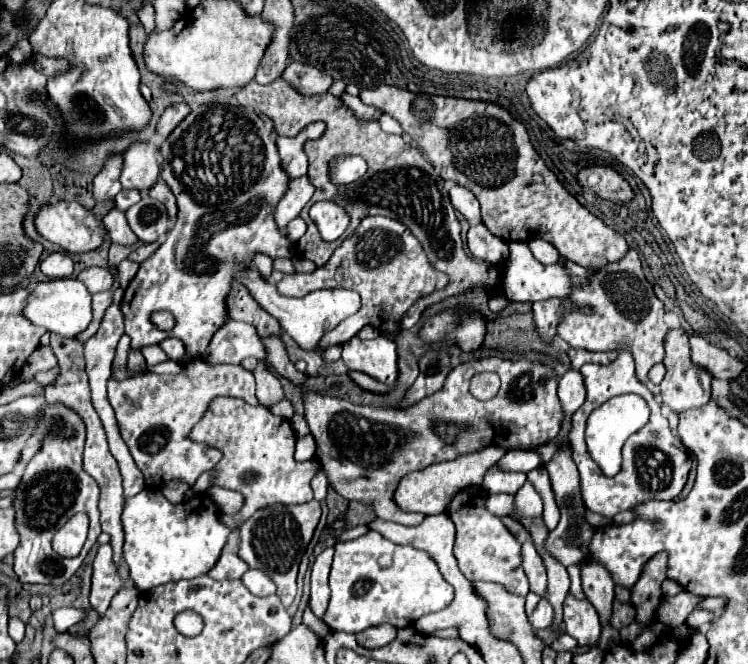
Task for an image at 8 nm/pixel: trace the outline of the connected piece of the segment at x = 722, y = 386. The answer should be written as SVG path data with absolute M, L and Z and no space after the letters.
M714 379L711 382L711 398L718 399L720 395L730 395L730 385L722 379Z

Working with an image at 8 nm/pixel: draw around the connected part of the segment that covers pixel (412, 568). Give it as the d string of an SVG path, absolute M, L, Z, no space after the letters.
M378 531L334 545L334 563L330 571L330 605L324 623L332 631L360 633L354 627L374 627L390 623L394 627L408 627L426 613L448 607L454 599L454 589L444 581L434 561L418 549L400 547Z

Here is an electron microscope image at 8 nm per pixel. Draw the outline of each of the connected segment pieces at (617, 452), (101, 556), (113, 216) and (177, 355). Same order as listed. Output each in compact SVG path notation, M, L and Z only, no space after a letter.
M618 395L592 411L586 427L586 443L588 451L592 453L592 459L600 465L606 476L613 477L620 471L622 445L644 423L648 423L648 405L640 395Z
M102 547L94 559L94 575L92 575L92 593L90 605L102 617L112 601L112 597L124 587L124 579L118 573L118 567L112 561L112 547Z
M110 209L104 215L104 227L108 229L108 239L112 243L120 243L120 245L132 245L138 241L138 237L132 233L132 229L128 227L126 221L126 213L120 209Z
M166 339L166 341L162 341L160 343L160 347L168 353L168 357L170 359L174 359L174 361L180 361L180 359L184 359L184 343L182 341L178 341L178 339Z

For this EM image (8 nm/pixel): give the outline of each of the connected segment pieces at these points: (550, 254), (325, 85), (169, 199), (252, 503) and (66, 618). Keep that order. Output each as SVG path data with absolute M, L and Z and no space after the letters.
M534 239L534 241L528 241L528 247L530 251L534 253L534 257L540 261L540 263L556 263L560 259L560 253L554 245L550 245L548 241L542 241L542 239Z
M292 61L288 65L288 69L282 75L286 81L292 81L292 85L296 85L296 89L300 89L302 93L322 93L328 91L332 85L332 77L322 73L320 69L312 67L312 65L304 65L304 63L296 63Z
M158 179L158 181L150 187L148 195L154 197L154 199L158 199L158 201L162 201L162 203L166 205L166 209L168 209L168 215L170 215L170 217L176 217L176 211L178 211L178 209L176 209L176 199L174 199L172 191L168 189L168 185L166 185L162 179Z
M220 397L212 401L208 413L192 429L192 439L222 449L224 457L216 465L214 485L236 489L244 495L244 507L238 513L238 523L250 517L256 509L270 503L304 503L312 499L310 481L316 469L322 469L318 459L298 463L294 459L296 435L290 423L264 407L252 407L240 399Z
M56 609L52 613L54 617L54 625L58 631L68 631L72 625L80 623L82 619L88 617L88 609Z

